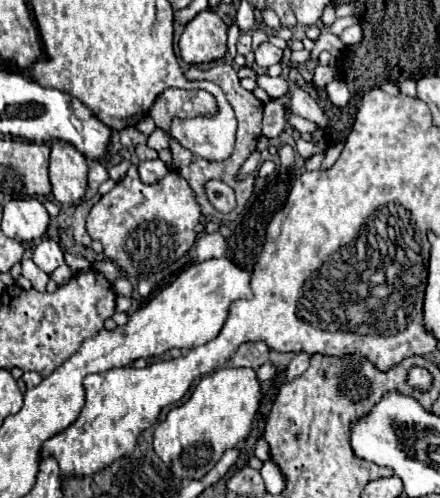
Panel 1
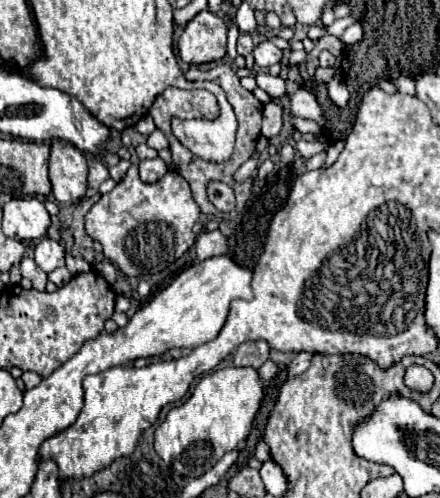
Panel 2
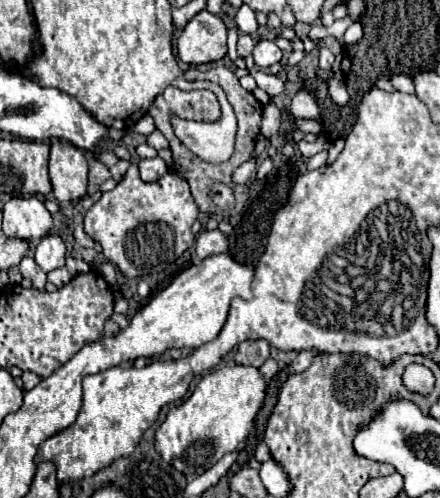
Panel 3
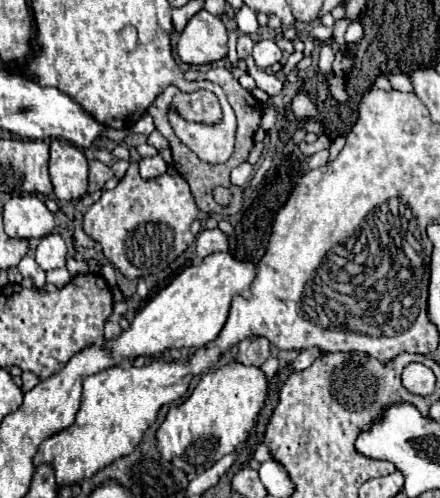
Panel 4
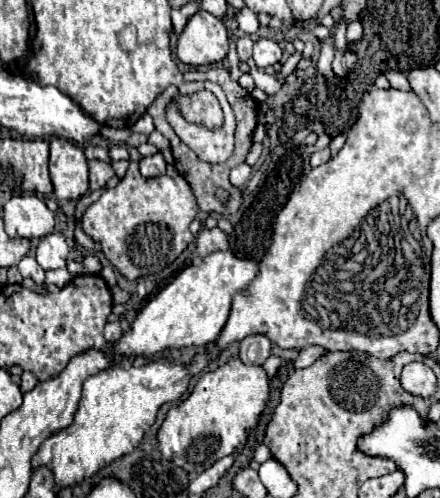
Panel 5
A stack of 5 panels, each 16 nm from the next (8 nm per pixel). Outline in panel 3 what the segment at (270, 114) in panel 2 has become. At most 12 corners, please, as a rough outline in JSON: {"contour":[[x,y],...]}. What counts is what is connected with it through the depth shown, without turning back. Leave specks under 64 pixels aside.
{"contour":[[265,105],[261,129],[266,138],[279,133],[281,111]]}

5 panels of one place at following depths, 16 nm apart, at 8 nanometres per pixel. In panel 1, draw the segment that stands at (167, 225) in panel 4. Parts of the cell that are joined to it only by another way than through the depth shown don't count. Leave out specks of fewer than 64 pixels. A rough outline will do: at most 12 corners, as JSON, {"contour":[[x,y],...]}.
{"contour":[[138,168],[94,204],[86,230],[128,276],[194,246],[196,194]]}

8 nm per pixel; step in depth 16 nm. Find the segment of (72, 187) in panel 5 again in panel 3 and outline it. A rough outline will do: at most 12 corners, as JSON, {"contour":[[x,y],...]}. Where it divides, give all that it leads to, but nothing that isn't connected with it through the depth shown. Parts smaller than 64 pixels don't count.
{"contour":[[52,140],[50,182],[58,202],[88,188],[84,152]]}

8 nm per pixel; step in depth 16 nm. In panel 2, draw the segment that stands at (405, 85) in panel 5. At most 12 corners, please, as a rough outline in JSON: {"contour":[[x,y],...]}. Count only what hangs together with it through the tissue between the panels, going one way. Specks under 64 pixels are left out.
{"contour":[[396,78],[394,86],[402,94],[416,96],[412,78]]}

